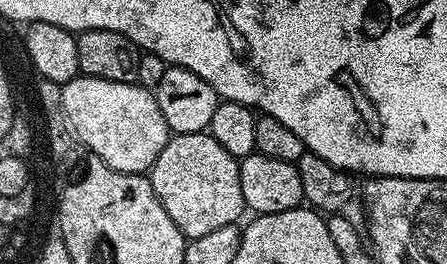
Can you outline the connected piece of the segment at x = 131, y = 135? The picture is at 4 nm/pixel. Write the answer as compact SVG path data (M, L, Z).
M80 75L65 82L62 92L65 115L69 117L80 143L94 156L122 173L146 174L151 170L169 136L165 115L161 115L161 107L157 107L152 90L145 89L138 83L113 83L109 79L93 79Z

